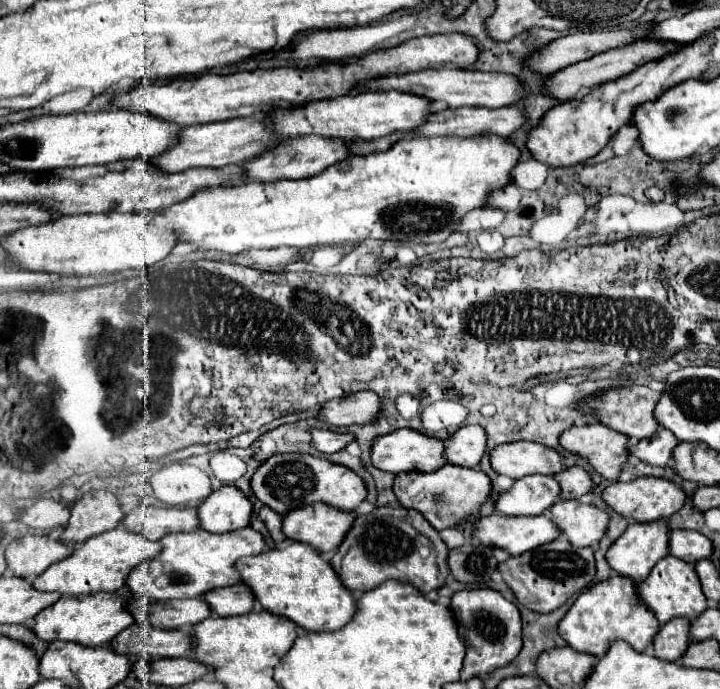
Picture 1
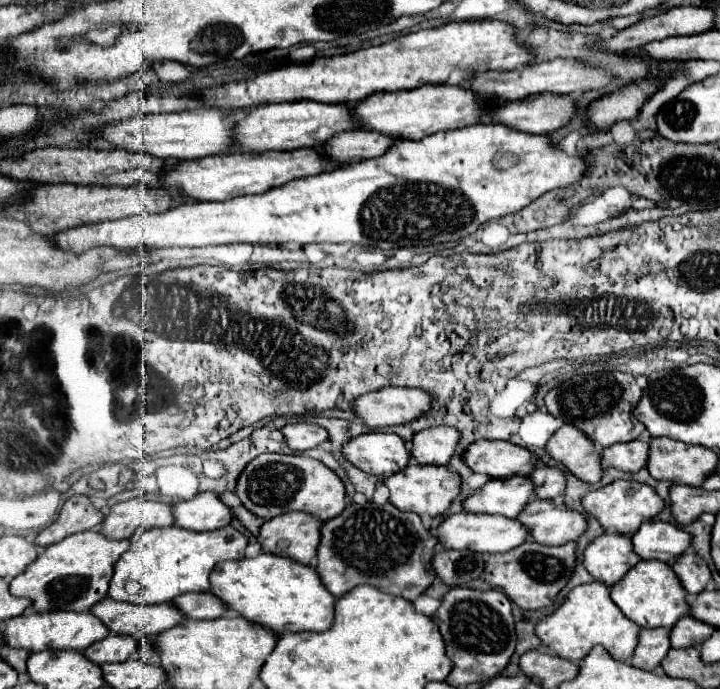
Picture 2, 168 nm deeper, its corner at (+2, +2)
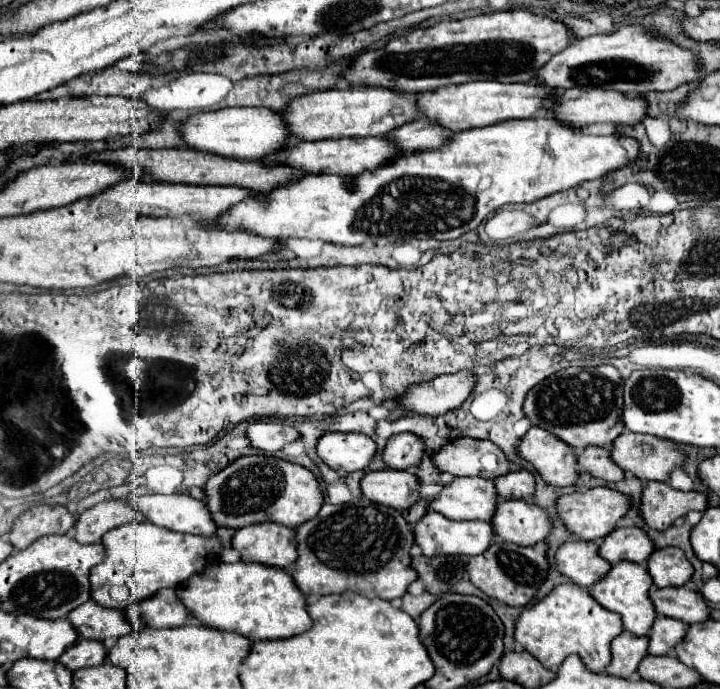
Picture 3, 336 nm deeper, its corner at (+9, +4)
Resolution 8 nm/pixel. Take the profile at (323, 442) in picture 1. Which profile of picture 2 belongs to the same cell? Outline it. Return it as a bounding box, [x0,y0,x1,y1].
[281,423,327,451]

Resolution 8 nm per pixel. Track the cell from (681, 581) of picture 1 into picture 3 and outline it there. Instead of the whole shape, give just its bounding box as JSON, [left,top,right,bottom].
[590,563,658,635]

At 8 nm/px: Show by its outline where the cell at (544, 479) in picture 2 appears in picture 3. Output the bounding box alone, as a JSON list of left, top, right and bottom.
[496,469,536,499]

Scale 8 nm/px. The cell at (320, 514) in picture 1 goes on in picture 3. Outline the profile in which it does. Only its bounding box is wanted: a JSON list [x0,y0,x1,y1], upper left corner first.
[232,523,298,569]

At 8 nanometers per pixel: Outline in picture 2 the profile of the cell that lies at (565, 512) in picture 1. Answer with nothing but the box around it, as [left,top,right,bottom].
[517,499,587,547]

